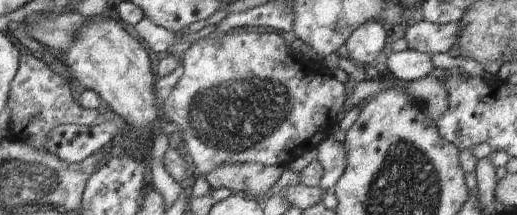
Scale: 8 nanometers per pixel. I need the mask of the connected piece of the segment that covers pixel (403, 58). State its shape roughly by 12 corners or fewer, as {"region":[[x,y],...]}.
{"region":[[414,49],[392,53],[388,75],[401,81],[430,76],[431,56]]}

